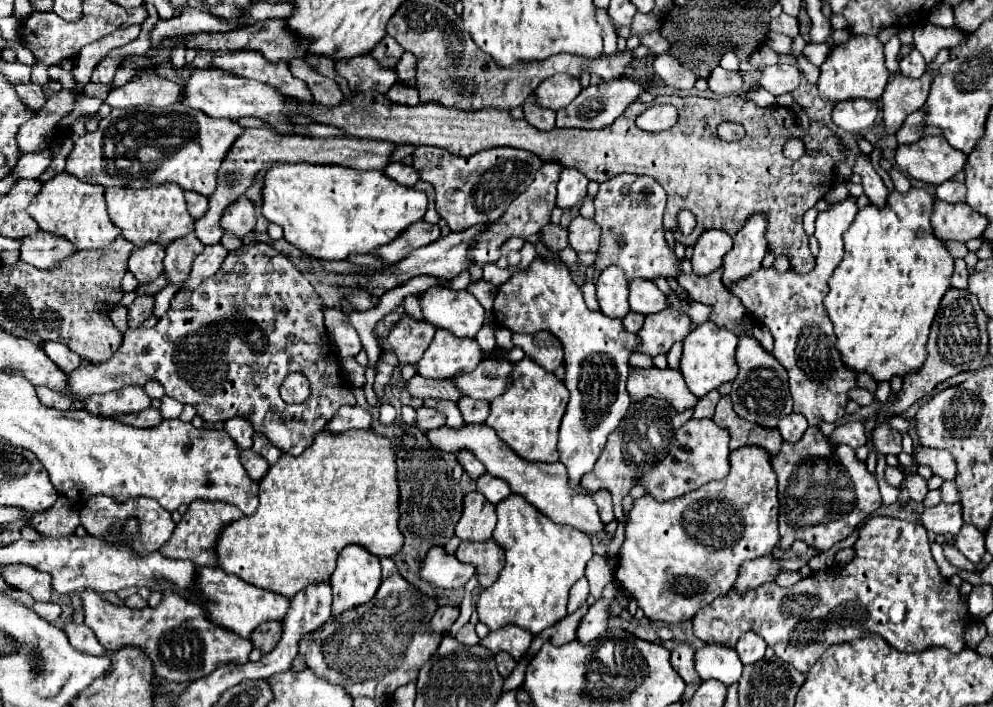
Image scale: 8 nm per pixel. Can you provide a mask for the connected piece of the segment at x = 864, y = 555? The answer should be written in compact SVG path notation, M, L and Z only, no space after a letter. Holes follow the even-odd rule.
M873 516L859 534L855 558L843 568L831 566L813 572L791 588L769 582L745 594L729 590L697 612L693 632L707 644L735 646L743 632L753 630L775 650L777 658L801 672L809 672L831 644L855 640L863 636L863 628L883 636L901 652L945 646L957 654L965 648L965 628L969 622L967 596L941 576L929 552L925 528L901 518ZM895 602L907 606L905 620L899 624L889 620L889 608Z

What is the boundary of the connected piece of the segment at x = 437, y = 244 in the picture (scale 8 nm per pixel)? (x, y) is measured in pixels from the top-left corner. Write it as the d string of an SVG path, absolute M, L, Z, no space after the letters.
M479 224L477 228L467 228L465 232L451 232L449 236L445 238L439 238L435 240L433 244L425 246L425 248L419 248L419 250L413 250L407 258L403 258L401 262L393 264L389 270L385 270L383 274L377 274L371 278L371 282L365 282L365 280L357 280L357 284L369 288L371 296L375 298L375 302L379 300L379 296L395 286L401 286L405 284L409 278L413 276L419 276L419 274L429 274L429 276L437 276L437 278L443 278L443 280L451 280L455 278L457 274L461 274L465 270L465 260L467 254L469 254L469 248L473 248L473 236L477 236L477 232L485 232L485 228L489 228L489 224Z

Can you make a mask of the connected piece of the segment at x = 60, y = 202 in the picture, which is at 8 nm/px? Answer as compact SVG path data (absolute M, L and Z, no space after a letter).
M61 172L55 174L51 180L43 182L41 192L31 200L27 212L35 218L43 232L65 236L79 250L105 248L121 232L115 224L111 224L111 218L107 216L103 192L105 188L101 188L101 184L85 184L83 180L73 178L69 172Z

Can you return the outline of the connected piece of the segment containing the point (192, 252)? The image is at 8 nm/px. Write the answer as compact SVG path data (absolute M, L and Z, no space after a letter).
M194 232L183 236L181 240L173 240L173 244L169 244L169 248L165 248L165 274L169 276L171 284L181 286L183 280L189 276L191 272L193 260L197 254L201 254L205 245L197 238Z

